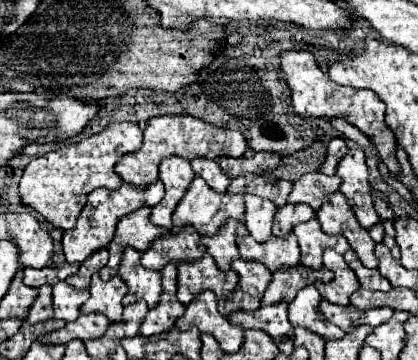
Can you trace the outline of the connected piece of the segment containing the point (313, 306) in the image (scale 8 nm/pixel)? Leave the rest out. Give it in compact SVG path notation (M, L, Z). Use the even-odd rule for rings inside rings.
M313 285L303 287L293 299L293 303L289 303L291 325L311 329L311 333L319 333L321 337L325 337L325 341L343 337L343 331L337 325L331 325L329 321L325 321L323 313L319 313L319 301L321 301L321 295Z

